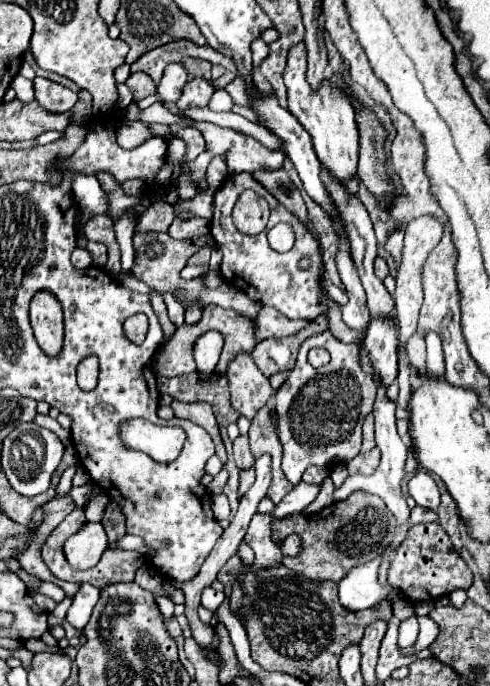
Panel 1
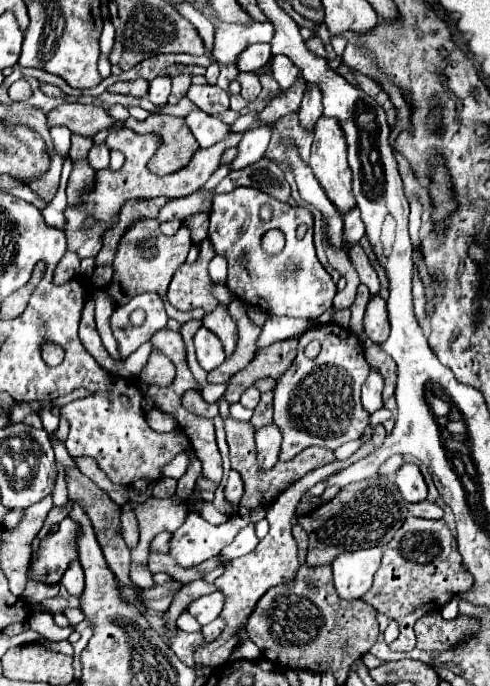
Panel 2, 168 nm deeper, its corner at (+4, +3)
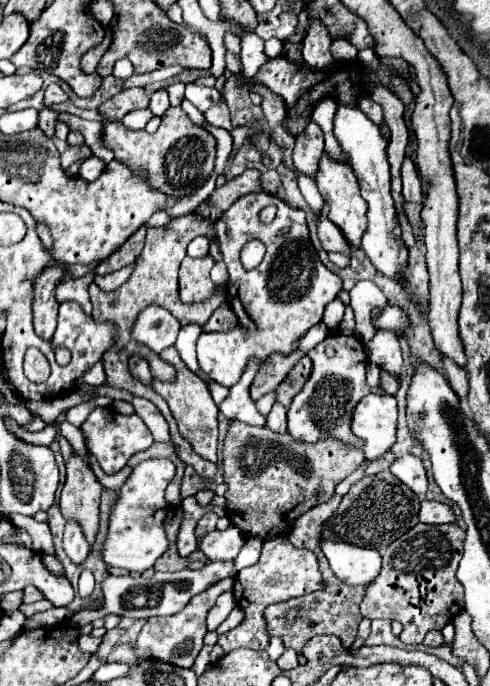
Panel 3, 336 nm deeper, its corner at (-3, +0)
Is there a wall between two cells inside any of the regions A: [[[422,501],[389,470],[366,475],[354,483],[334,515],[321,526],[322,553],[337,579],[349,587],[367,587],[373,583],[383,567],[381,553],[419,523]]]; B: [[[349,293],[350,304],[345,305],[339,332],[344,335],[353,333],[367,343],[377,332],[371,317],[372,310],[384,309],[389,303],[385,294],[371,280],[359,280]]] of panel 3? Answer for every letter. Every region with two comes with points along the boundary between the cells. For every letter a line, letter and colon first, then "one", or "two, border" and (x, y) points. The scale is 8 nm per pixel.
A: two, border (321, 541), (330, 540), (351, 543), (360, 547), (375, 548), (380, 553)
B: two, border (351, 304), (355, 320), (353, 333)

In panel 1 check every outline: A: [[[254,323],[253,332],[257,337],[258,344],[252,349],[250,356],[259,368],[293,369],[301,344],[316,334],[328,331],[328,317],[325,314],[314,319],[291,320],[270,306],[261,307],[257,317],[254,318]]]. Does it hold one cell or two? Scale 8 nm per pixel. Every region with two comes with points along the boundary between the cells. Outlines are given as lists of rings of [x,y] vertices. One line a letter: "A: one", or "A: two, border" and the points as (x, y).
A: two, border (314, 319), (309, 325), (290, 335), (275, 338), (268, 337), (258, 341)

